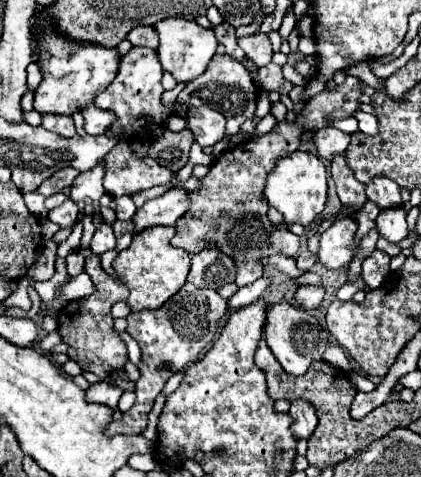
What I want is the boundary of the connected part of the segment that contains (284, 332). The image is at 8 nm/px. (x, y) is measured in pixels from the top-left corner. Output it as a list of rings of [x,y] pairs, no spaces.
[[[272,304],[268,318],[266,318],[266,330],[264,338],[268,342],[268,348],[278,358],[282,368],[292,376],[304,376],[306,370],[322,360],[322,354],[326,350],[326,344],[330,342],[328,330],[306,310],[300,310],[296,306],[288,304]]]

